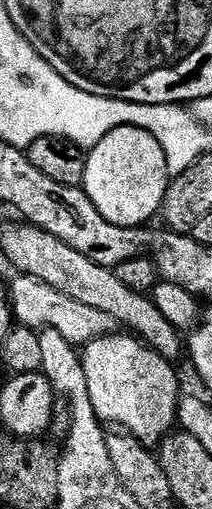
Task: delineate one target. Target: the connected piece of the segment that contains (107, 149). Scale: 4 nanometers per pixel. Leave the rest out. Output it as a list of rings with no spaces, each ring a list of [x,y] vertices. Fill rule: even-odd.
[[[141,128],[110,130],[87,153],[83,190],[94,202],[98,214],[118,226],[139,228],[149,223],[152,215],[161,211],[164,195],[170,183],[168,158],[162,146]]]

